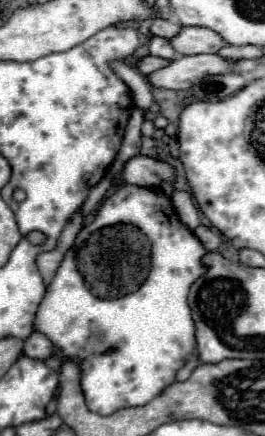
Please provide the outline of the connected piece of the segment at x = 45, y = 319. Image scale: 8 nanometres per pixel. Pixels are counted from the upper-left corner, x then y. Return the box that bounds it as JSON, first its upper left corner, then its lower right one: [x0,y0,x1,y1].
[34,186,206,416]

